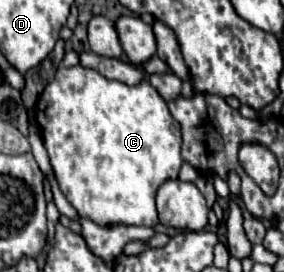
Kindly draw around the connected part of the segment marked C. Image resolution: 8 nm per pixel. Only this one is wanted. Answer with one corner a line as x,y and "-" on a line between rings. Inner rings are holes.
58,66
54,80
44,88
36,104
36,120
42,128
42,140
60,190
80,216
90,218
96,224
158,224
154,196
166,180
178,178
182,166
182,130
170,116
166,100
150,86
148,80
128,86
118,80
108,80
92,68

